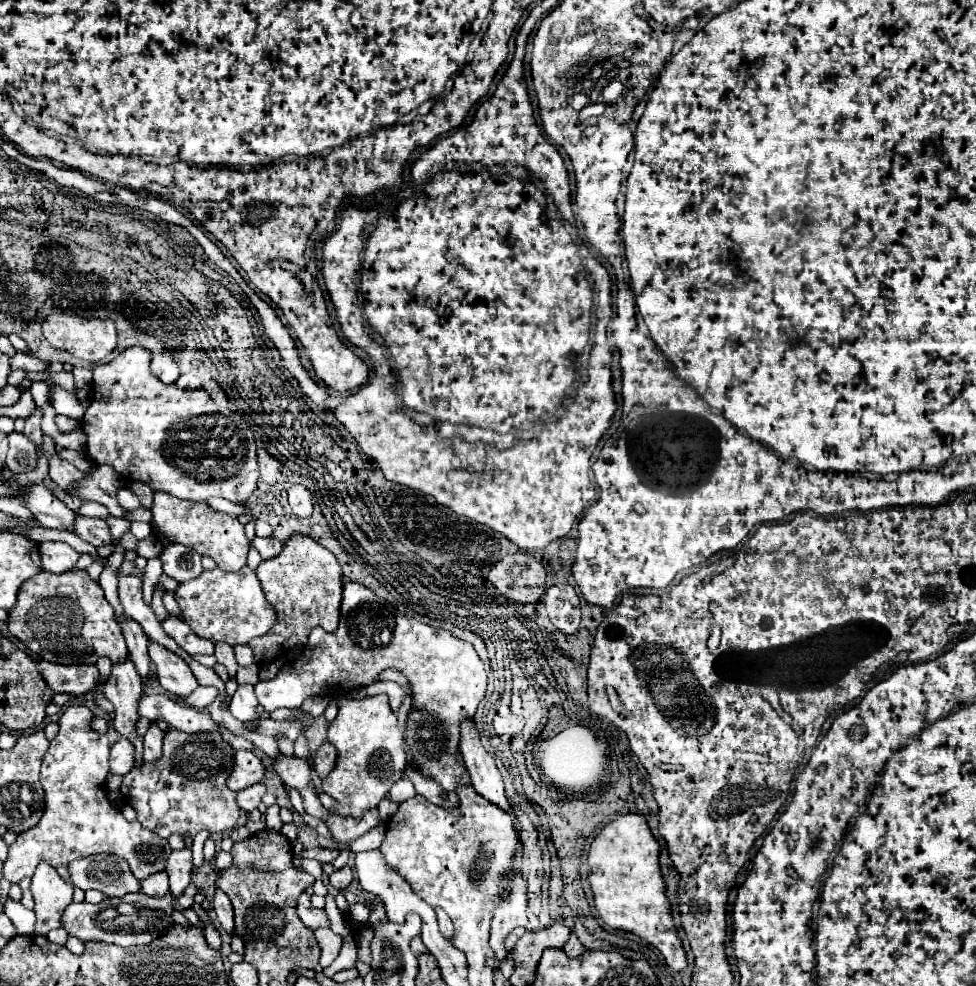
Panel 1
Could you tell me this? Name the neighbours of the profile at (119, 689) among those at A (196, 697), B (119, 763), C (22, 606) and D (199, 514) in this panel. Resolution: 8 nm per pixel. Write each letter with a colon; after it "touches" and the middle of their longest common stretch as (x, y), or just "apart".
A: apart
B: touches (132, 750)
C: touches (121, 663)
D: apart

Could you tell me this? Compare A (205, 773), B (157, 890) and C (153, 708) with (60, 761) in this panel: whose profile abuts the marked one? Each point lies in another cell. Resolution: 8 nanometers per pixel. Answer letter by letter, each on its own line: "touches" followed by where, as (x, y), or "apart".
A: touches (151, 830)
B: touches (152, 874)
C: apart

